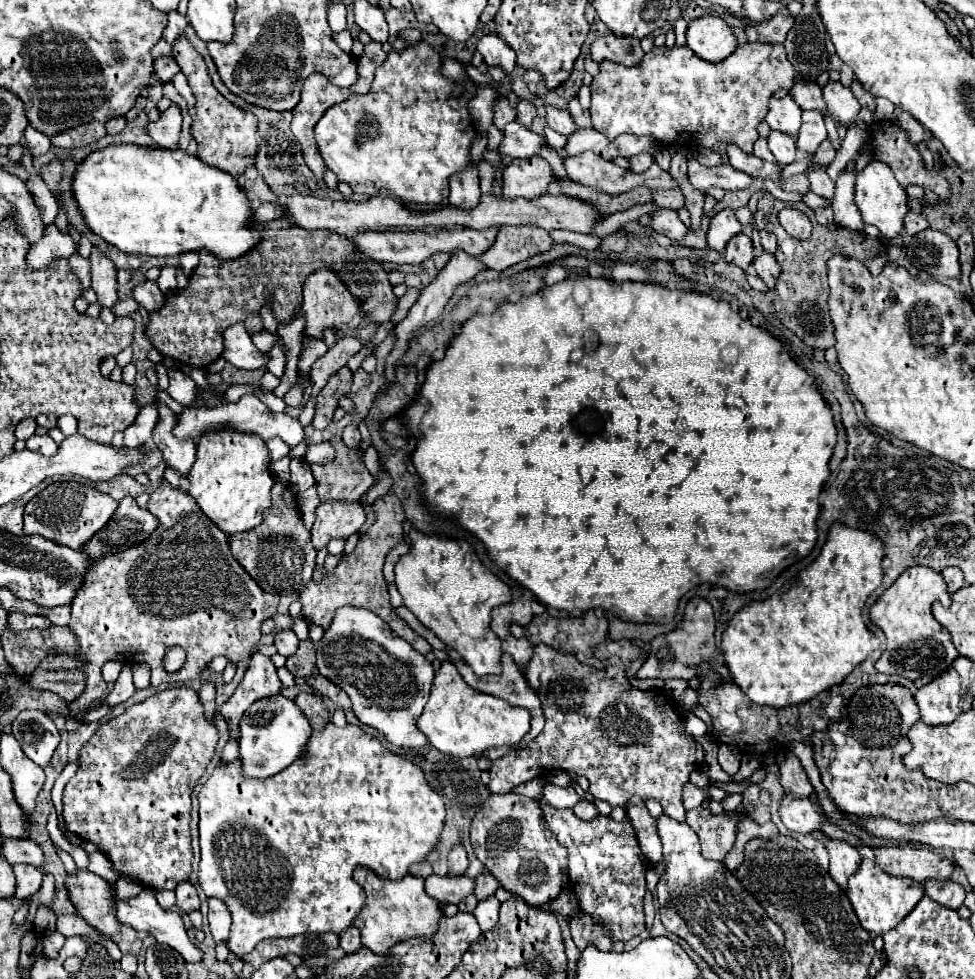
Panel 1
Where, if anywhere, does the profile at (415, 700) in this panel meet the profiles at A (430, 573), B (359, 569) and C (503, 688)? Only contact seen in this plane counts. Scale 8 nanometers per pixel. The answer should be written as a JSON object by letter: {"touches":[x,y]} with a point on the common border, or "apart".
{"A":"apart","B":{"touches":[382,620]},"C":"apart"}

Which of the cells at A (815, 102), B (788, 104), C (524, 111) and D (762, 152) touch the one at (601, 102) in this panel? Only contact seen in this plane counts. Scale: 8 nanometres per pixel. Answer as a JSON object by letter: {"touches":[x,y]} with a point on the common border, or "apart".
{"A":{"touches":[792,86]},"B":{"touches":[768,103]},"C":"apart","D":{"touches":[753,144]}}

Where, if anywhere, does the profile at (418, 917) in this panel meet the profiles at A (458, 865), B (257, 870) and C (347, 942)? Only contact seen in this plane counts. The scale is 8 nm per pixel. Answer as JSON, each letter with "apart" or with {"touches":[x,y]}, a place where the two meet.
{"A":"apart","B":{"touches":[362,887]},"C":{"touches":[359,933]}}

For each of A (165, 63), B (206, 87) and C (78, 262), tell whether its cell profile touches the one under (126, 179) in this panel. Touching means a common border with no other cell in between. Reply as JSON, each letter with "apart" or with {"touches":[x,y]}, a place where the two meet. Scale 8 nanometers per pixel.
{"A":"apart","B":{"touches":[215,166]},"C":"apart"}

